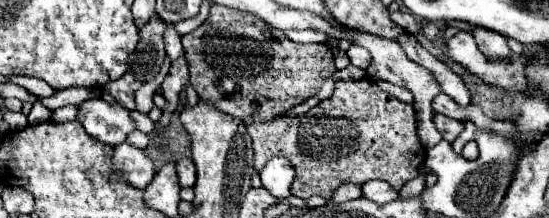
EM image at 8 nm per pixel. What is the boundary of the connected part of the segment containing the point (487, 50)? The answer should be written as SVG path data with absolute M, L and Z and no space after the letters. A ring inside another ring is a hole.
M474 28L474 38L476 44L482 46L482 54L490 60L508 60L512 56L508 44L506 44L506 36L498 34L498 32L490 32L486 28Z

